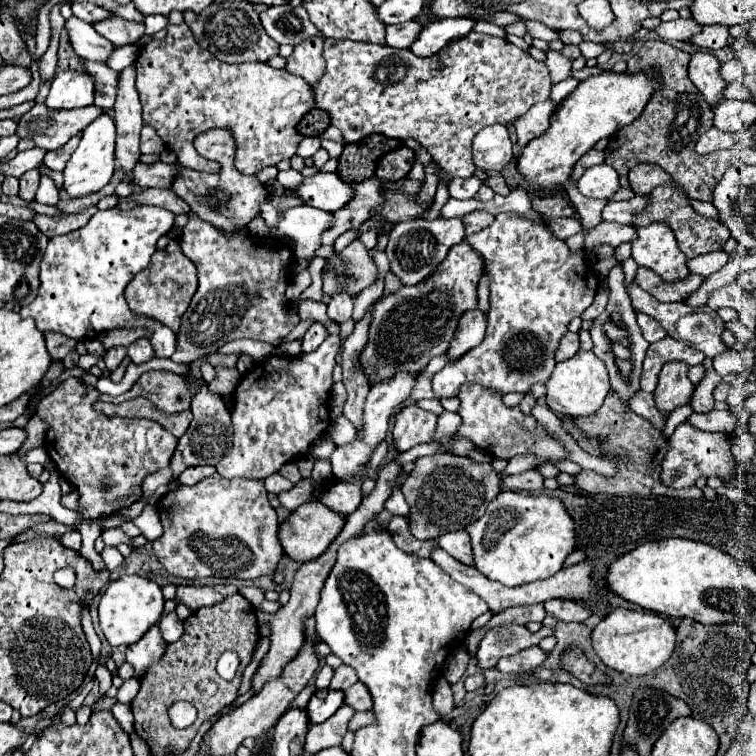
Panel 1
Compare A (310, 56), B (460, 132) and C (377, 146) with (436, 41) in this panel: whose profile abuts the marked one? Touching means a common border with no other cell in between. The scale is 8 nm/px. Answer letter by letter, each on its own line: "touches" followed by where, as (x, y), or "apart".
A: apart
B: touches (439, 49)
C: apart

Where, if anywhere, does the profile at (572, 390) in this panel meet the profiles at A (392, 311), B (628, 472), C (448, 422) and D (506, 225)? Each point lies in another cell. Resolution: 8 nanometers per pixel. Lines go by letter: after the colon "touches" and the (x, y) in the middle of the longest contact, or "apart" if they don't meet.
A: apart
B: touches (594, 412)
C: apart
D: touches (551, 373)

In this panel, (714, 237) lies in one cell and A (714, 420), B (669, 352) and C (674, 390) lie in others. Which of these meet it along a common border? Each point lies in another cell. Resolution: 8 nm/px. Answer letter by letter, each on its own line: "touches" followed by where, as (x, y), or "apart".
A: apart
B: apart
C: apart

